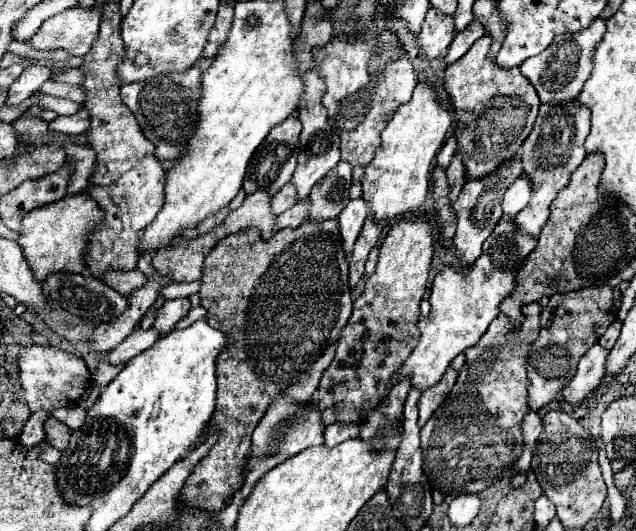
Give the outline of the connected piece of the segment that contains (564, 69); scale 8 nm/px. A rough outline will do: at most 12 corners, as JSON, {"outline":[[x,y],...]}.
{"outline":[[598,18],[558,36],[520,72],[542,102],[572,102],[592,72]]}

